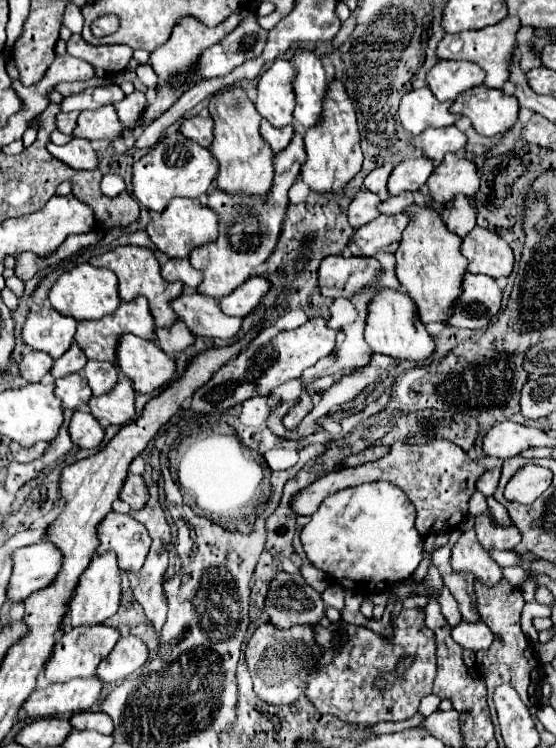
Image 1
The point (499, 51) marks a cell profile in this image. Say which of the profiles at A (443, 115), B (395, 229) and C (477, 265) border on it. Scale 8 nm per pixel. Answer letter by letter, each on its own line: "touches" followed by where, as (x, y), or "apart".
A: apart
B: apart
C: apart

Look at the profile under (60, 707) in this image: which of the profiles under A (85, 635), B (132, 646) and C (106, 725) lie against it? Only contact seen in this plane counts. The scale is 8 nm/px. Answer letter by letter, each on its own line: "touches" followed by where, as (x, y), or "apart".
A: touches (71, 679)
B: touches (100, 678)
C: touches (78, 711)

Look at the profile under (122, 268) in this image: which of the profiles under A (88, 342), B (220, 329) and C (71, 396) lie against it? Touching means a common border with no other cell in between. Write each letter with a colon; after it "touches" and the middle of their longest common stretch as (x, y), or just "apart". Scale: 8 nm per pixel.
A: touches (148, 307)
B: touches (172, 307)
C: apart

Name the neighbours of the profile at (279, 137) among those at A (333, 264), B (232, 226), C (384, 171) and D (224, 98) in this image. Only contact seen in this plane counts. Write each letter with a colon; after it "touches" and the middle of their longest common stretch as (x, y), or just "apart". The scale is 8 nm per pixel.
A: apart
B: touches (288, 144)
C: apart
D: touches (263, 137)

